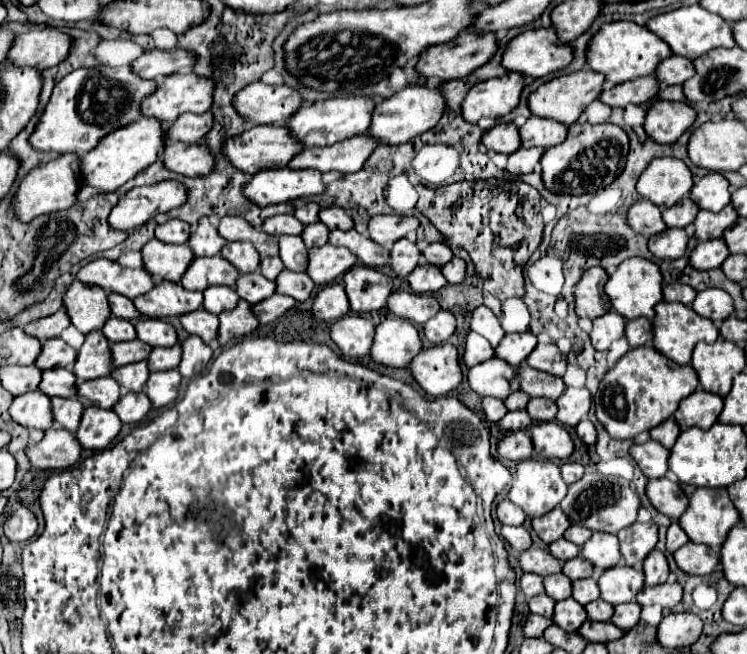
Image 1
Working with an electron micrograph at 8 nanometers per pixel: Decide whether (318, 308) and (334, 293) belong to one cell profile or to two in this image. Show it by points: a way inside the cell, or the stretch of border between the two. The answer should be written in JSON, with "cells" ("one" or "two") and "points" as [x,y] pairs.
{"cells":"one","points":[[324,298]]}

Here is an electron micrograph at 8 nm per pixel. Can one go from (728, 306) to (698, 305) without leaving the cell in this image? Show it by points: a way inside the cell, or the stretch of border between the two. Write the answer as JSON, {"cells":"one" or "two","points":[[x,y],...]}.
{"cells":"one","points":[[708,294]]}

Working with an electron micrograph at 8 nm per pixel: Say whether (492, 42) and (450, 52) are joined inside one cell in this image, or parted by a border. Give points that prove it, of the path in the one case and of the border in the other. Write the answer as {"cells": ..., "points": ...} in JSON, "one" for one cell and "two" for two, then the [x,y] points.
{"cells":"one","points":[[471,46]]}

